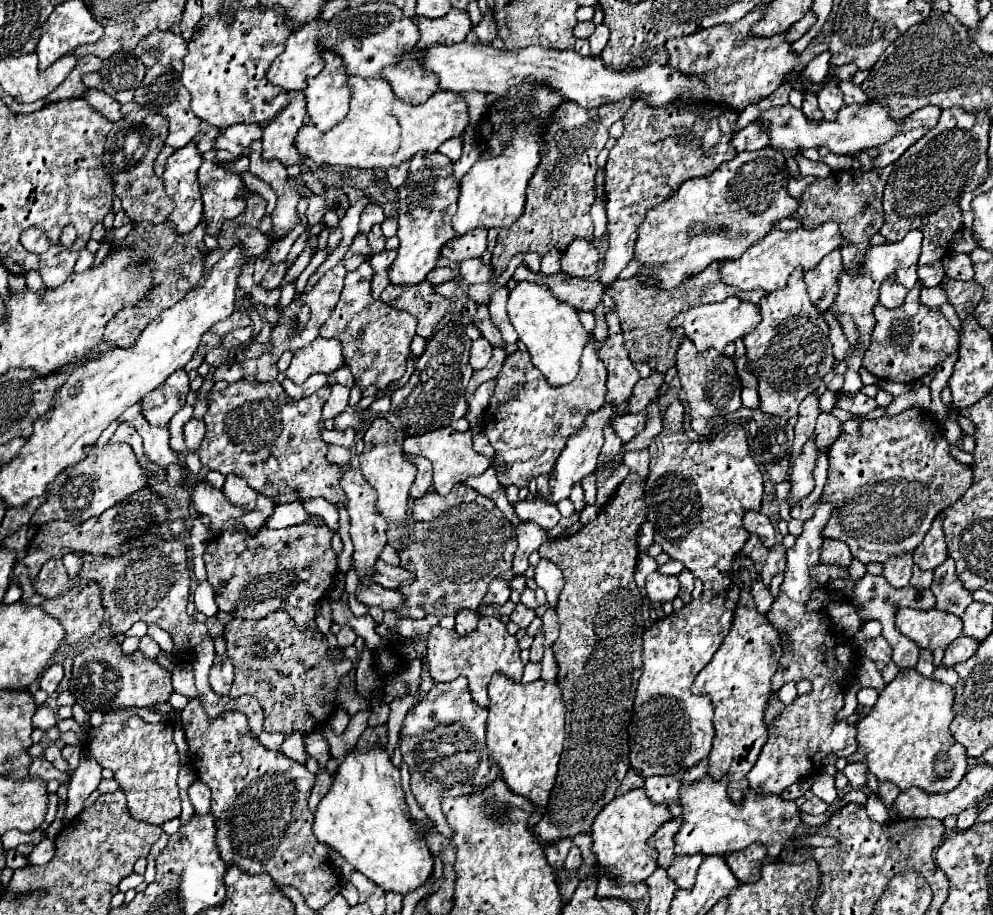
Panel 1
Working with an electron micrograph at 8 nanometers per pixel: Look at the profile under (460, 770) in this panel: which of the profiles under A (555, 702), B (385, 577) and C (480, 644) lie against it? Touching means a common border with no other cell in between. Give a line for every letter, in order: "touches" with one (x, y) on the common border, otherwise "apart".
A: touches (487, 748)
B: apart
C: touches (469, 690)

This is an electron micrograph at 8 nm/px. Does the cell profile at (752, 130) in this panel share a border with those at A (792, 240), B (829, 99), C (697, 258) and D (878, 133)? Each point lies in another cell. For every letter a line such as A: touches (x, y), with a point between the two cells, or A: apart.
A: apart
B: apart
C: touches (753, 150)
D: touches (765, 131)

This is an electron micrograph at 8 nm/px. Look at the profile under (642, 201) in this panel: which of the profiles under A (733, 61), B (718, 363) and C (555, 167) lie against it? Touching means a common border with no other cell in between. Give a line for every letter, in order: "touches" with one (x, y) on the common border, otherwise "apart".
A: touches (724, 103)
B: apart
C: touches (628, 109)

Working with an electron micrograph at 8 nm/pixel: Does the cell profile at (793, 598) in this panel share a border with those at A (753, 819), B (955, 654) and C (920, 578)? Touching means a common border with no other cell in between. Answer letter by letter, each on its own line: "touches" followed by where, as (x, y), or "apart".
A: touches (763, 794)
B: apart
C: apart

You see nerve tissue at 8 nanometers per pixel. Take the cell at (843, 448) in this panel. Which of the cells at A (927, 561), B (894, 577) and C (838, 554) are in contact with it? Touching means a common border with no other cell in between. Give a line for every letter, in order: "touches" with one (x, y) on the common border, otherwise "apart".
A: touches (927, 530)
B: touches (897, 555)
C: touches (843, 543)

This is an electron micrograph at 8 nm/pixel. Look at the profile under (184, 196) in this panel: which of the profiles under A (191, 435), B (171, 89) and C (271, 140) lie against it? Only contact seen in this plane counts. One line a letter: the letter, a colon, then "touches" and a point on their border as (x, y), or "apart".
A: apart
B: touches (183, 146)
C: apart

